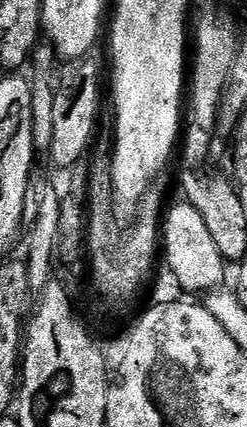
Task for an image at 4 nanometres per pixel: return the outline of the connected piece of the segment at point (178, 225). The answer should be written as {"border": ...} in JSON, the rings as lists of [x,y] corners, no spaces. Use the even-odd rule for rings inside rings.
{"border":[[[180,202],[171,213],[166,213],[161,244],[163,248],[167,247],[167,264],[171,267],[176,282],[185,291],[206,294],[224,287],[223,279],[227,276],[228,265],[209,235],[205,218],[201,218],[201,214],[191,204]]]}

